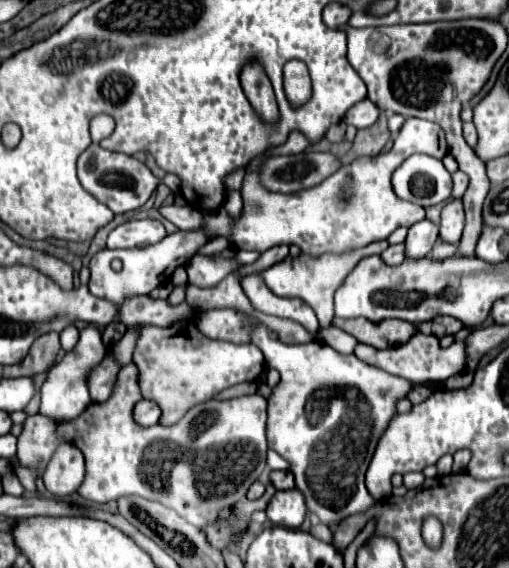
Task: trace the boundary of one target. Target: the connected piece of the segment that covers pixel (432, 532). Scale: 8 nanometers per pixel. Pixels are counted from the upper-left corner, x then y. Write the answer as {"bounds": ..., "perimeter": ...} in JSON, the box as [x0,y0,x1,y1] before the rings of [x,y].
{"bounds":[422,518,442,548],"perimeter":[[[426,518],[422,532],[424,532],[424,540],[428,542],[428,546],[432,546],[432,548],[438,548],[440,546],[442,526],[440,526],[440,522],[436,518]]]}

